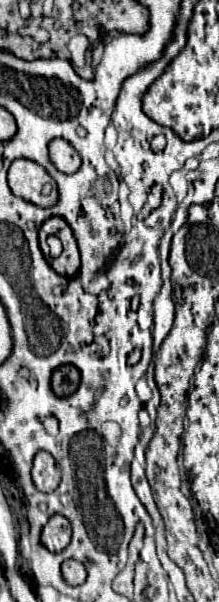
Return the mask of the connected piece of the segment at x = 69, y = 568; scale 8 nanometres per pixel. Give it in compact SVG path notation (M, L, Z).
M65 560L61 564L61 572L63 572L65 582L71 586L79 586L87 580L87 570L79 560Z

